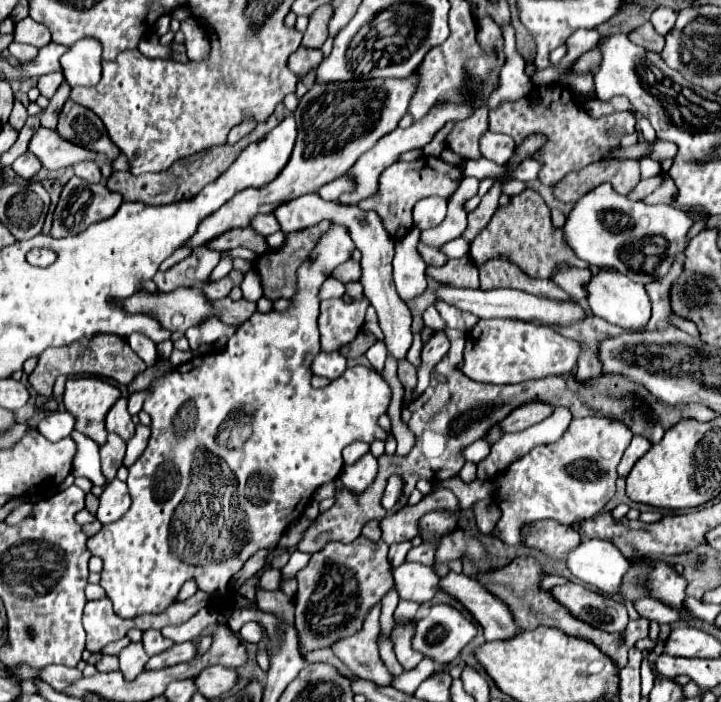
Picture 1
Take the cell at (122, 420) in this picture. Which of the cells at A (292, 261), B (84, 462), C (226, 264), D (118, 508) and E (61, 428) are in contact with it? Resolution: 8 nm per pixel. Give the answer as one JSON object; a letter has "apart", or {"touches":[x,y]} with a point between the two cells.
{"A":"apart","B":"apart","C":"apart","D":"apart","E":"apart"}

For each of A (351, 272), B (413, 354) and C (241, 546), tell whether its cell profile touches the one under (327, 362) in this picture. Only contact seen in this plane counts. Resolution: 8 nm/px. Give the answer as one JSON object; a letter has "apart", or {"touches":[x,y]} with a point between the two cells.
{"A":"apart","B":"apart","C":{"touches":[311,362]}}

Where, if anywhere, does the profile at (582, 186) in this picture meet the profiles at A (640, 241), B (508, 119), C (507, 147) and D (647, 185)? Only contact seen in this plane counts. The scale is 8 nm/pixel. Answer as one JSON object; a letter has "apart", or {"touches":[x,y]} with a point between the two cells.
{"A":{"touches":[600,184]},"B":{"touches":[576,171]},"C":"apart","D":{"touches":[634,187]}}

